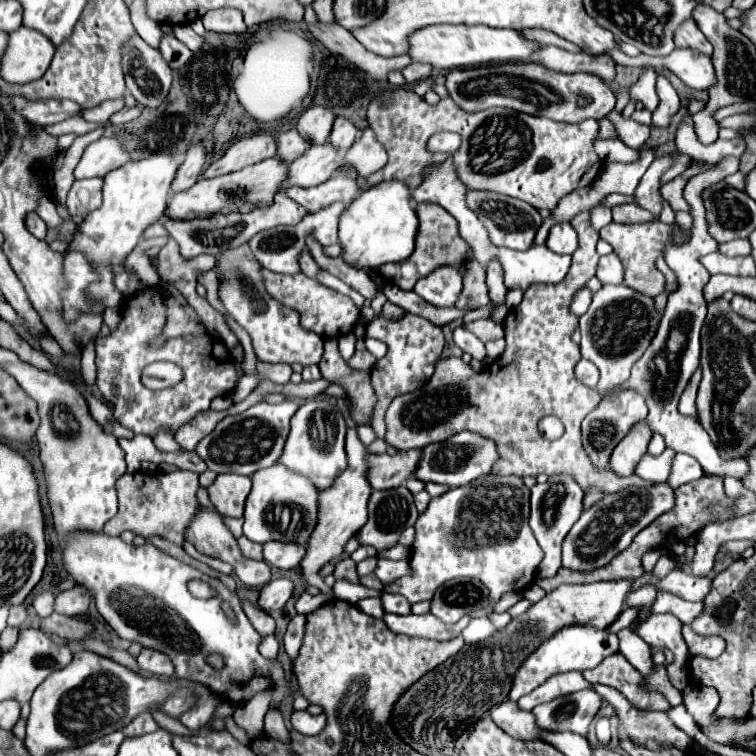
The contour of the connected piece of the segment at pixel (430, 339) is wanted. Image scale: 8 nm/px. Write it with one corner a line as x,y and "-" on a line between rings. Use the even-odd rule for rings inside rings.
404,313
400,319
378,317
376,321
372,321
368,325
366,335
380,339
388,345
386,355
382,359
378,359
378,363
372,367
372,387
378,397
378,403
374,407
374,417
372,417
372,429
376,431
378,437
384,437
384,433
386,433
384,415
386,415
388,403
392,403
392,399
396,395
406,395
406,393
420,389
432,377
446,340
440,326
436,326
418,315
412,315
412,313

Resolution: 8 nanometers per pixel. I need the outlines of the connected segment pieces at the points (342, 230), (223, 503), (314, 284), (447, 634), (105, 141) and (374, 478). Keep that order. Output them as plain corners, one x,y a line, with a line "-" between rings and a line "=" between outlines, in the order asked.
400,181
380,183
360,193
352,205
340,215
338,243
342,245
342,259
356,269
378,269
390,261
404,261
414,251
414,237
418,217
412,205
412,193
=
224,473
224,475
218,475
214,483
208,487
208,497
220,515
242,517
244,501
250,493
250,487
252,487
250,477
=
262,269
262,283
264,283
264,289
268,291
268,295
272,295
272,299
282,303
284,307
296,309
300,313
302,325
306,329
318,333
324,339
340,337
340,335
350,333
350,329
356,325
356,321
360,317
360,309
346,295
340,295
338,291
324,287
322,283
318,283
316,279
306,277
304,273
276,275
268,269
=
386,613
384,621
396,633
424,637
424,639
436,639
436,641
448,641
448,639
454,639
462,633
462,629
470,623
470,617
466,615
458,623
448,625
448,623
442,623
440,619
436,619
432,613
428,613
428,615
412,615
412,613
410,615
392,615
392,613
=
102,137
84,149
84,155
74,169
74,177
104,177
112,169
122,167
126,161
130,161
130,155
122,143
112,137
=
420,449
396,455
370,455
368,453
368,481
372,489
394,489
414,475
414,469
420,461

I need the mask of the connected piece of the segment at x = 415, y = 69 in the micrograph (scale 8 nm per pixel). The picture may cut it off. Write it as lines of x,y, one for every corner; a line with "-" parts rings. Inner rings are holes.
410,63
408,67
402,69
402,75
406,77
408,85
414,85
414,83
430,77
430,73
432,73
432,67
428,67
424,63

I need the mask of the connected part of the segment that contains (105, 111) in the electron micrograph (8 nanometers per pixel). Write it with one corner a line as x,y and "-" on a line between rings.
112,99
112,101
100,103
100,105
94,107
94,109
84,109
84,111
82,111
82,117
84,117
86,121
100,121
100,123
106,123
108,117
110,117
112,113
120,111
122,107
124,107
124,99

